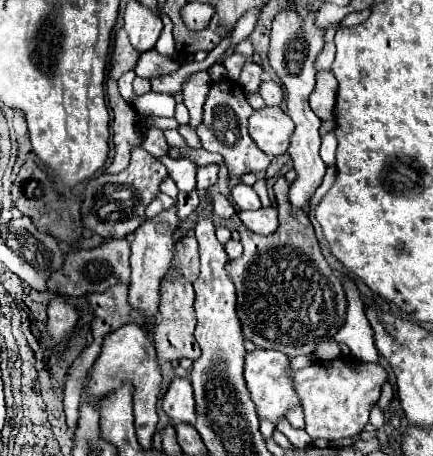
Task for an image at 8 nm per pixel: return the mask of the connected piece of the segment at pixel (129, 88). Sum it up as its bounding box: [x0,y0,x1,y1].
[119,73,137,103]

